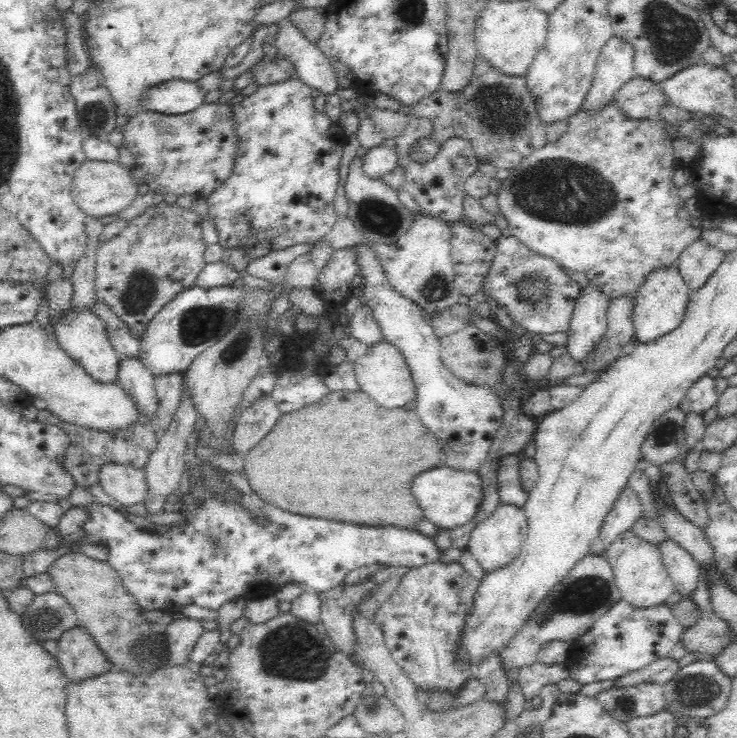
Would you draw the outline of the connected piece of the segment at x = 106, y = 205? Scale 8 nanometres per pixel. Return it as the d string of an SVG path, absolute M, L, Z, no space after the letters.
M86 160L75 172L71 195L87 217L101 219L103 216L118 214L124 208L128 208L138 196L139 190L139 186L130 177L129 168L124 168L117 162Z

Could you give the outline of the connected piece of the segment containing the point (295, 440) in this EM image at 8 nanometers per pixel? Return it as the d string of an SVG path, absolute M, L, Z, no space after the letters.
M361 390L330 391L316 404L299 408L298 412L281 413L282 420L278 420L274 428L244 456L244 472L252 491L267 504L272 502L273 506L294 512L298 516L342 520L359 525L418 529L418 522L425 520L425 517L418 500L412 495L410 484L424 470L445 466L448 463L446 453L440 441L426 426L422 426L420 418L412 410L376 408L376 404L372 404L370 397L366 396Z

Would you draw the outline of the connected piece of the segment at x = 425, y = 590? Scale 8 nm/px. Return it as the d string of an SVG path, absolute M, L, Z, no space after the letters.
M434 561L421 570L410 570L402 576L396 589L376 612L375 622L380 625L384 642L390 649L393 659L400 665L405 675L412 680L419 691L448 690L458 692L470 678L475 677L475 669L468 659L458 657L458 640L466 626L467 617L474 604L474 594L480 581L470 575L458 561L442 563Z

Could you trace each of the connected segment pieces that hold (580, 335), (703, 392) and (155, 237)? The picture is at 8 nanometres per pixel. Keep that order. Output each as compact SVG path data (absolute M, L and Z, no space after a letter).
M594 283L581 286L567 330L566 350L576 365L582 364L607 331L607 310L611 302Z
M707 374L701 376L688 390L679 407L685 412L703 414L712 409L718 400L715 378Z
M162 201L129 220L118 235L98 244L95 254L95 295L128 325L137 339L144 334L150 319L182 290L194 285L198 274L205 268L207 261L203 256L207 244L201 235L203 219L177 203L168 204Z

